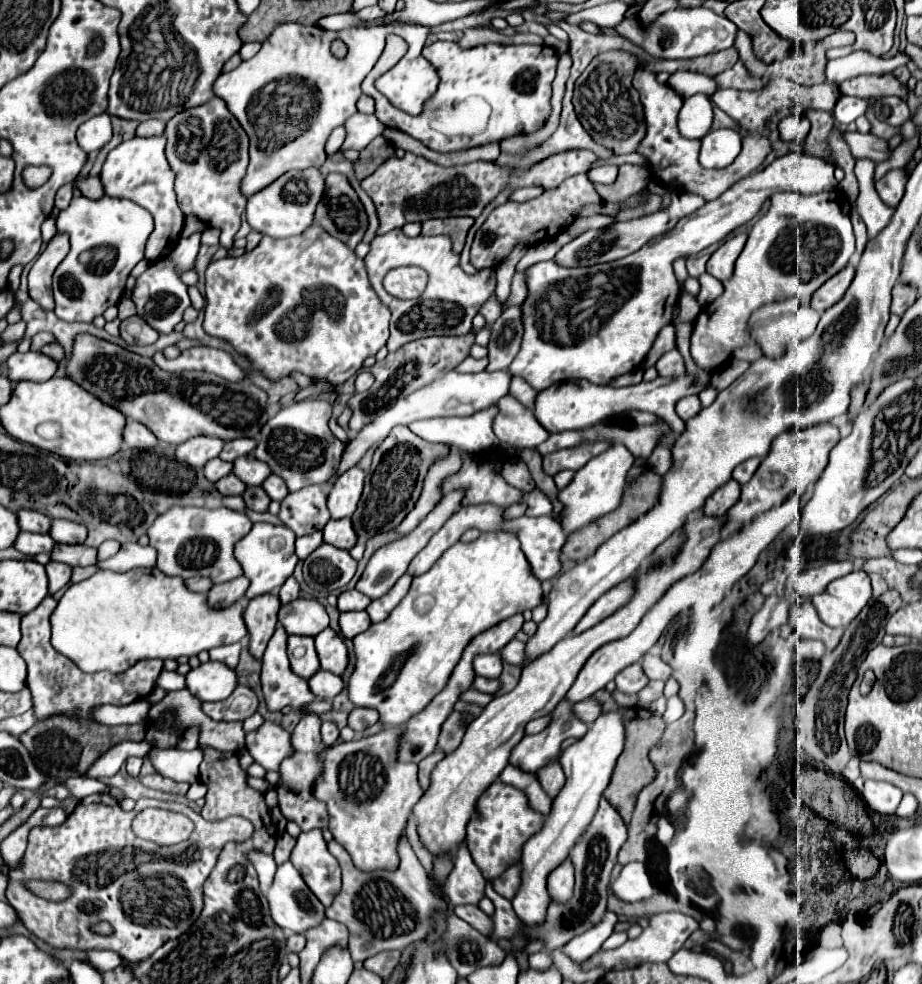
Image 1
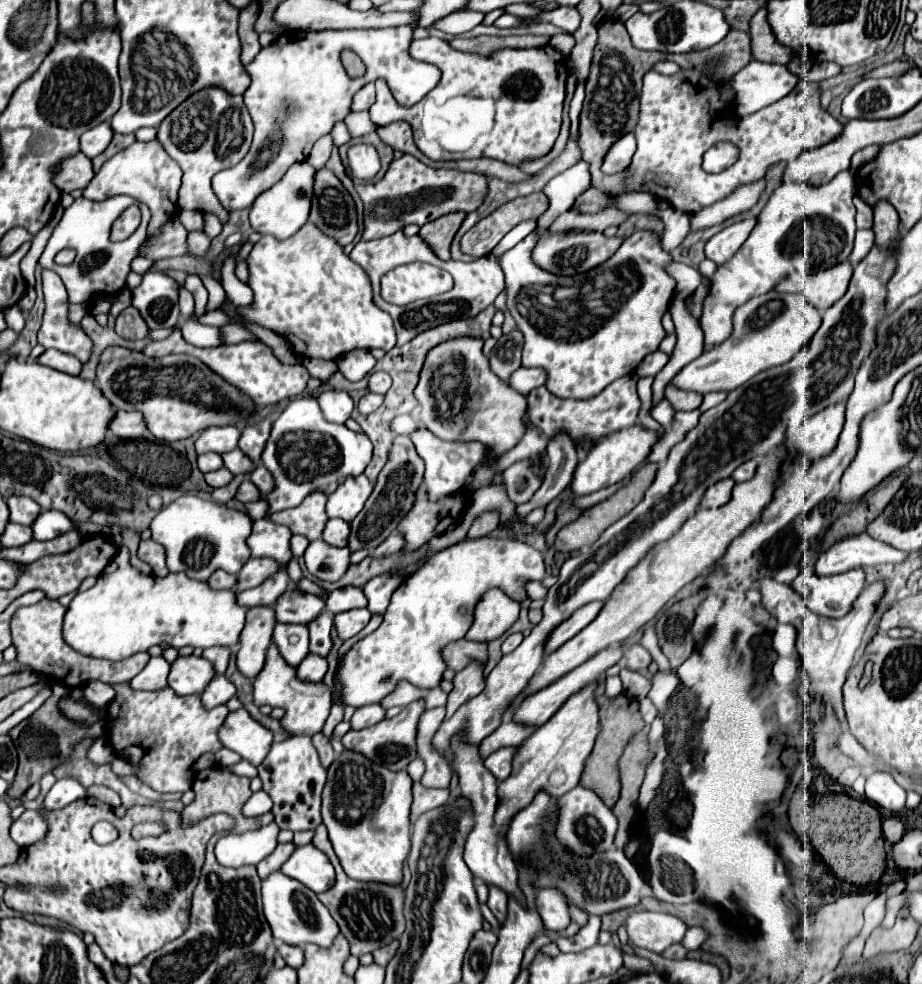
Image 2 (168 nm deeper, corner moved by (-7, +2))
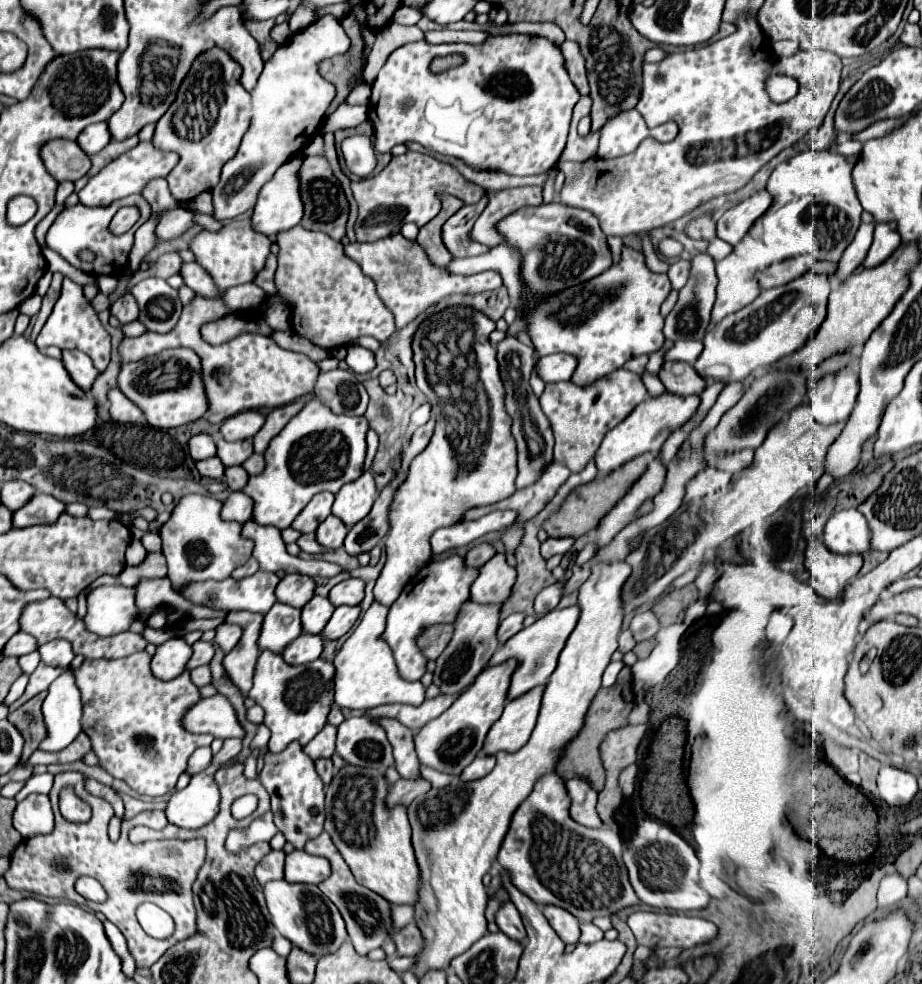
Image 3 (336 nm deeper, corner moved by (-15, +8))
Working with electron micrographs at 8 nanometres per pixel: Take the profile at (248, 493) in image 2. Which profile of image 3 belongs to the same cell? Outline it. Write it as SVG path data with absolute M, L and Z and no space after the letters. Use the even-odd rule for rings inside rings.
M228 467L226 469L226 479L230 491L242 491L248 483L248 473L244 467Z

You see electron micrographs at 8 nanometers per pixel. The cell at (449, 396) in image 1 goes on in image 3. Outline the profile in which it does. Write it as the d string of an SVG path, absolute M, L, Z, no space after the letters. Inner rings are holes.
M556 353L542 357L536 363L536 373L544 383L556 383L556 381L568 381L576 369L576 359L566 353Z

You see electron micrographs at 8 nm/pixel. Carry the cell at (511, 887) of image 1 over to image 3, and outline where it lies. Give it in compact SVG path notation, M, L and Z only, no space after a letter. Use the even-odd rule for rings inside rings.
M504 901L496 913L496 923L502 933L508 933L508 937L516 937L518 941L526 939L526 931L520 919L518 909L512 905L512 901Z

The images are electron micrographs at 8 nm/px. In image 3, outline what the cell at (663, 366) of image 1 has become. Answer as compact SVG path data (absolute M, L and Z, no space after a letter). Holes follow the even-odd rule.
M696 255L692 259L690 279L684 285L684 289L680 291L680 297L678 297L674 311L666 317L664 337L668 341L702 339L704 337L708 323L710 323L710 311L712 311L712 305L716 301L716 285L718 285L718 277L716 277L716 269L714 269L714 259L710 255Z

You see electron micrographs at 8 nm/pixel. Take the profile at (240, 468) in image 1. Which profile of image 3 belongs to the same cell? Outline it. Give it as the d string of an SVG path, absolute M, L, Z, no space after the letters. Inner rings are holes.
M252 439L248 441L236 441L236 443L230 443L230 441L216 441L218 445L218 457L224 461L226 467L232 467L232 465L242 465L252 453L254 453L254 447L252 447Z

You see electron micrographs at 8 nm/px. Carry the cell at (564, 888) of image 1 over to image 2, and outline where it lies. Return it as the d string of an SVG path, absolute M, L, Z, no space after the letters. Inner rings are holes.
M540 889L536 893L536 911L540 911L540 919L544 929L548 931L564 931L570 925L568 903L564 895L556 889Z

